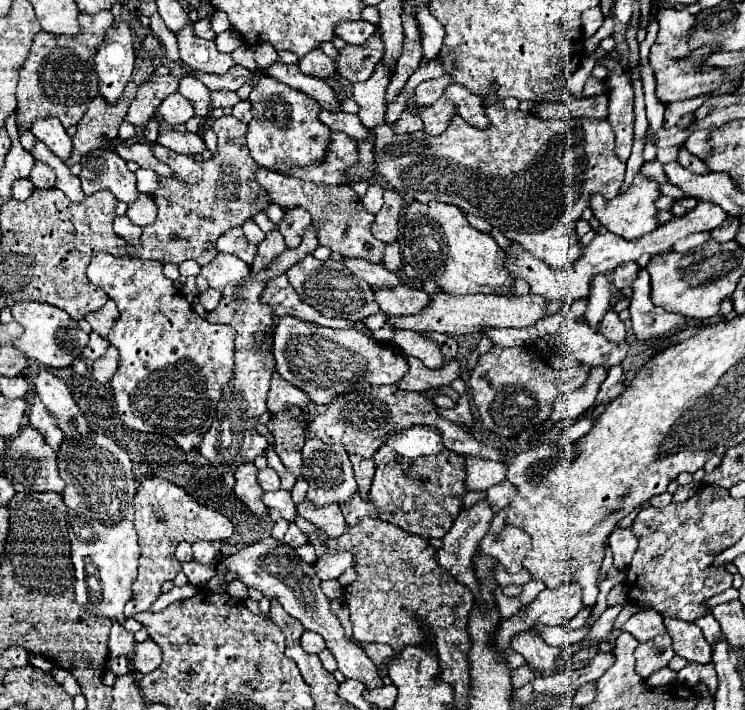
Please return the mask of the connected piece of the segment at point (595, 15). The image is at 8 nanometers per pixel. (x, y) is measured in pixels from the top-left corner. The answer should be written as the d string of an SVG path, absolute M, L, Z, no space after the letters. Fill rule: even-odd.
M594 7L585 10L581 15L582 31L585 33L585 37L591 37L597 33L597 29L603 25L603 13L601 13L601 7Z

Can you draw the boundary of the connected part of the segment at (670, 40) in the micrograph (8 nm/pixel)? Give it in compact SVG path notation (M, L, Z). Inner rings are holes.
M657 9L657 21L659 21L659 35L655 45L649 53L649 63L655 71L657 79L657 99L661 103L673 103L673 101L685 101L699 95L709 95L719 89L725 77L725 69L711 67L705 63L705 59L715 53L717 49L689 49L689 33L693 31L695 15L685 9ZM687 59L687 63L681 65L681 61Z

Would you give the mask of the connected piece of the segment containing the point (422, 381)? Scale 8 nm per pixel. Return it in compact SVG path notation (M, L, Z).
M407 357L407 365L407 375L397 383L397 387L403 391L427 391L433 387L445 387L461 377L461 363L457 361L451 361L443 369L429 369L417 357Z

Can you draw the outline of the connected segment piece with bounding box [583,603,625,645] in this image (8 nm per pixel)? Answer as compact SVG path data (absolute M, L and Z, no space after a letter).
M617 603L617 605L611 605L611 607L607 607L607 611L595 621L595 625L591 627L591 631L589 631L589 635L585 637L585 641L583 643L599 643L599 641L603 641L603 639L607 639L609 637L609 633L613 631L613 621L617 619L617 615L621 613L621 609L625 607L625 603Z

